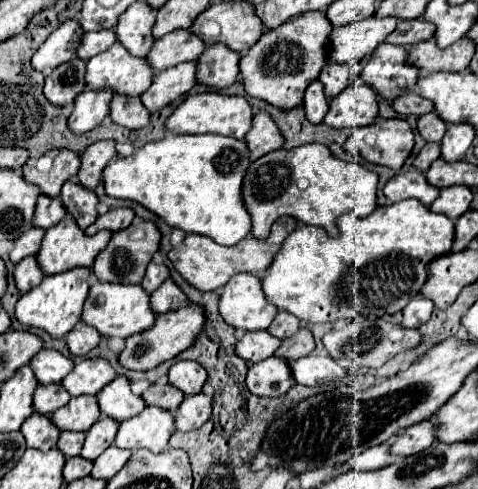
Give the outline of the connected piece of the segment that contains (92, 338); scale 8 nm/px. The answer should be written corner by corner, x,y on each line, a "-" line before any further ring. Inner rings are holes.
79,323
77,327
73,327
73,331
67,333
65,341
67,341
69,353
73,357
79,357
79,355
87,355
93,347
97,347
97,343
101,341
101,335
97,335
97,331
93,327

